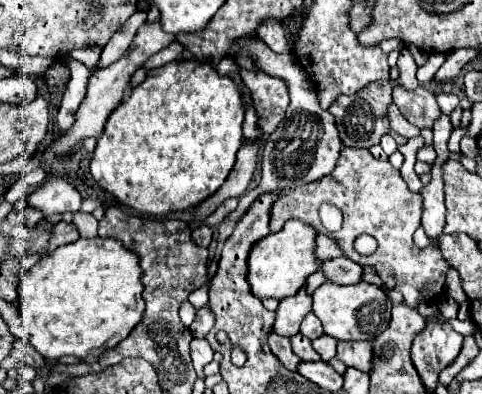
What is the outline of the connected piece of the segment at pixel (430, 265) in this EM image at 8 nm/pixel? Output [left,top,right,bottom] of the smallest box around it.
[271,147,449,309]

